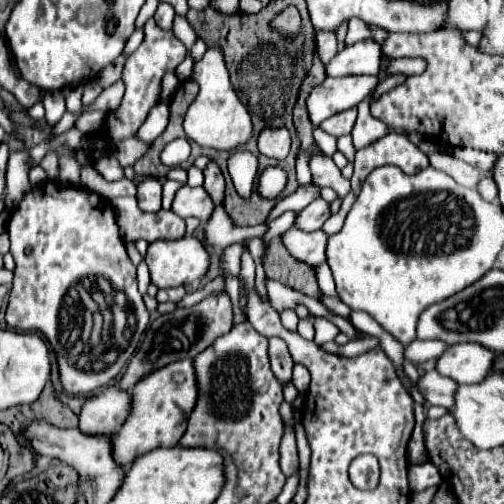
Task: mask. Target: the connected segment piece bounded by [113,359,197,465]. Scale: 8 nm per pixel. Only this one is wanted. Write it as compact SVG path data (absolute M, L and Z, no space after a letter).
M189 359L175 361L141 377L139 383L133 387L133 399L135 403L131 405L131 415L127 423L123 423L121 431L113 439L115 459L123 465L135 461L143 453L149 453L151 449L175 447L183 437L187 417L197 399L195 373L191 361Z

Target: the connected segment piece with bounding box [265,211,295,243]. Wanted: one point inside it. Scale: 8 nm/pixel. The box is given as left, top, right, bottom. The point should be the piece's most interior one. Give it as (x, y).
(278, 226)

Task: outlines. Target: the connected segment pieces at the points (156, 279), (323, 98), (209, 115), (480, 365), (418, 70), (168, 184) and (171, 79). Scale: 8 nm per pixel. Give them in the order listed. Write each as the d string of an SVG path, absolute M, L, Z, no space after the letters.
M183 235L177 241L167 241L167 239L159 239L155 243L151 243L147 247L147 255L145 255L145 263L149 265L149 273L151 273L151 281L159 287L159 289L169 289L169 287L179 287L179 285L189 285L195 281L201 281L207 271L209 271L209 253L203 247L203 243L193 237L193 235Z
M349 75L349 77L327 77L315 87L307 99L307 111L311 123L319 125L323 119L357 107L367 95L375 91L379 83L377 75Z
M207 45L205 55L193 65L191 79L199 83L199 95L195 97L195 101L191 103L185 115L187 137L199 143L201 147L211 147L219 151L231 151L245 145L251 139L251 131L253 131L251 115L231 87L229 73L223 61L223 51L219 45Z
M479 343L451 345L437 361L437 371L457 383L481 383L493 365L493 351Z
M384 55L388 59L387 74L388 76L402 73L406 75L421 74L427 66L424 59L421 58L400 58L394 59Z
M167 180L163 184L163 197L162 197L162 208L165 210L170 210L171 205L174 199L174 196L179 188L181 188L184 184L174 181Z
M165 75L163 77L163 91L161 91L161 101L171 101L175 91L179 87L179 79L175 75Z

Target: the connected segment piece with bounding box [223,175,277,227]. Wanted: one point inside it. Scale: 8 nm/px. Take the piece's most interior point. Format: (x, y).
(256, 211)

